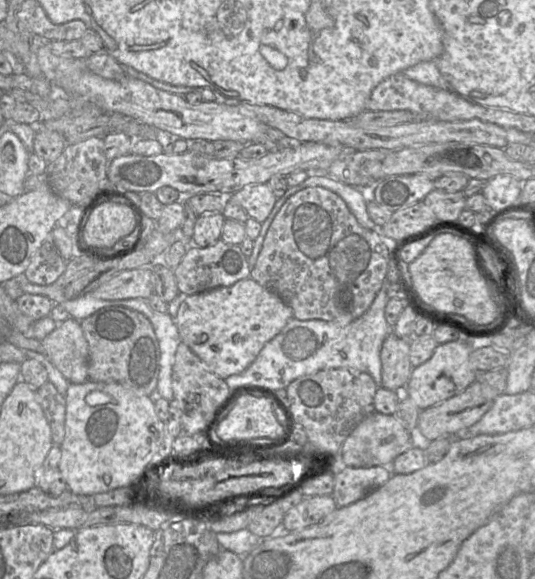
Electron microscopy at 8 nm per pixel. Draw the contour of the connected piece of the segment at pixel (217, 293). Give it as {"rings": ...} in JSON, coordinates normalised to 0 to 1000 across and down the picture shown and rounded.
{"rings":[[[464,478],[432,494],[406,496],[346,511],[325,558],[338,589],[389,632],[393,641],[421,656],[456,641],[479,620],[493,596],[523,575],[546,547],[546,532],[520,508]]]}

